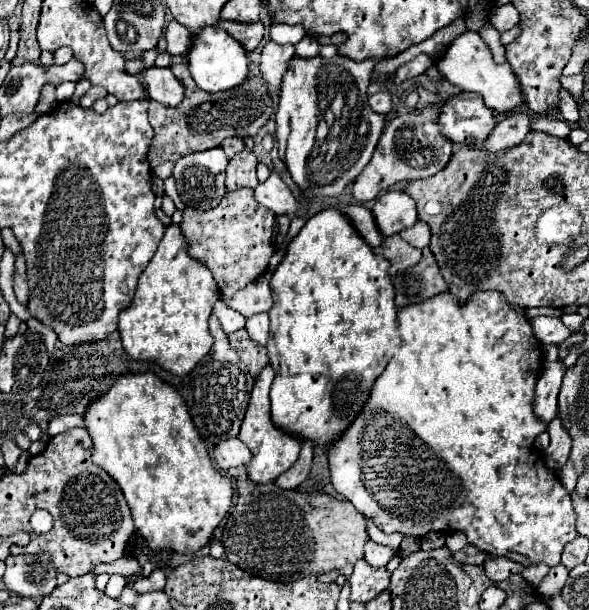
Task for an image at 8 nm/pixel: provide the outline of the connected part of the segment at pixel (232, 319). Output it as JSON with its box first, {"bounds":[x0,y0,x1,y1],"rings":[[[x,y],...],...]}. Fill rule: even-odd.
{"bounds":[213,300,247,334],"rings":[[[217,300],[213,310],[217,312],[217,316],[219,316],[219,320],[221,320],[221,326],[225,328],[225,332],[227,332],[227,334],[233,334],[233,332],[237,332],[237,330],[245,328],[245,320],[247,320],[247,318],[245,318],[245,316],[241,316],[239,312],[235,312],[235,310],[227,308],[223,300]]]}

